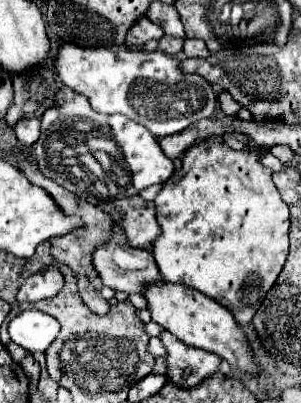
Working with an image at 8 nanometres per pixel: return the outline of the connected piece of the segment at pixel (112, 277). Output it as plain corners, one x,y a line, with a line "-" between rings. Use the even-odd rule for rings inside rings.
113,232
111,240
103,242
101,246
97,246
93,250
93,268
97,270
97,274
105,286
109,286
113,290
121,290
125,294
141,294
147,282
161,280
151,252
147,252
143,248
129,248
123,232

